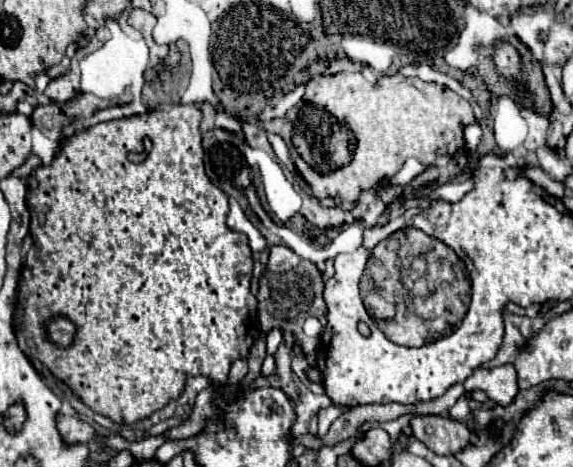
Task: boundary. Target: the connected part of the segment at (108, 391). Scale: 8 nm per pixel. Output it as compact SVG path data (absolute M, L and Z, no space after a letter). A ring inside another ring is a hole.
M172 104L166 110L150 110L148 114L108 120L108 122L100 122L100 124L90 126L90 128L74 128L70 132L70 136L66 136L62 140L60 152L54 156L52 164L40 166L40 168L34 170L36 186L30 190L28 210L42 210L42 212L32 212L34 216L32 216L30 232L36 234L36 236L88 236L88 266L84 264L84 268L82 268L82 264L72 262L72 278L20 278L18 294L24 296L20 300L20 308L18 308L20 332L26 338L26 344L30 348L28 350L30 358L38 358L42 364L46 364L48 370L58 380L62 380L66 386L70 386L70 390L76 388L76 394L80 394L80 398L86 406L110 406L110 404L126 406L126 424L132 424L140 418L146 418L154 410L162 408L168 400L178 398L184 390L186 376L204 374L210 380L224 384L226 378L228 378L232 362L236 358L246 358L250 346L254 344L254 336L260 334L260 328L258 328L256 318L254 318L256 304L250 302L250 298L252 298L250 278L252 278L252 266L254 266L252 252L250 252L250 246L248 246L248 238L226 226L228 196L216 184L212 184L210 178L204 172L204 162L202 162L204 150L202 150L202 144L200 144L200 140L202 140L200 120L202 120L202 114L196 106L192 106L192 104ZM146 136L154 144L150 154L146 156L144 162L138 162L138 164L130 162L128 154L132 150L142 150L142 140ZM76 210L96 210L96 230L92 230L92 226L88 226L84 222L84 218L80 218L78 214L74 216ZM50 314L64 314L78 326L74 346L70 346L68 350L58 350L56 346L52 346L46 340L46 336L42 336L42 324L46 322L46 318L50 318Z

